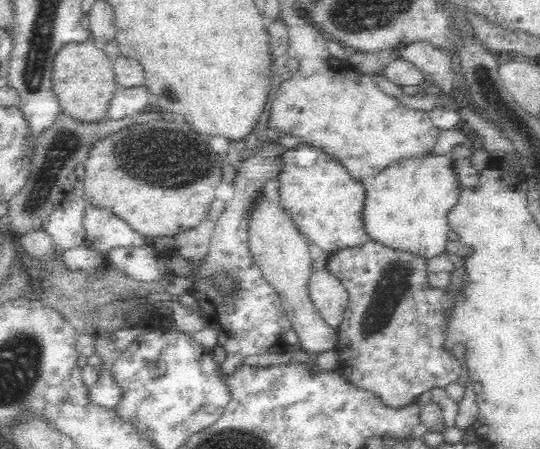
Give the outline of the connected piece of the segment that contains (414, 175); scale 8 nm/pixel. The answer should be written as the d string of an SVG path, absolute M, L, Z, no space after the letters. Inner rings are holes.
M433 151L427 154L410 156L389 163L385 170L367 182L367 199L365 201L364 222L370 239L380 241L391 247L404 247L418 251L425 257L435 257L446 251L449 212L459 203L463 193L459 172L457 172L458 156L450 153L435 155Z

